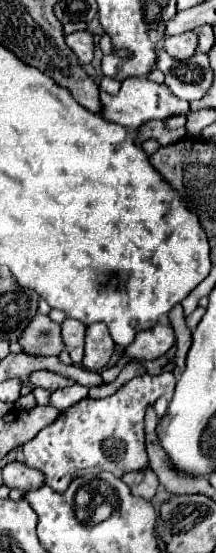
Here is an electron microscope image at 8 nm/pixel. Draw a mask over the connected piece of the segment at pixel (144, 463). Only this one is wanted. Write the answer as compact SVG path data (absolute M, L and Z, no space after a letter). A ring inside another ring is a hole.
M172 372L158 376L144 374L126 382L110 398L84 398L76 406L60 412L56 422L42 428L36 438L24 444L26 464L40 470L46 476L46 484L54 492L66 490L74 478L84 474L112 472L114 476L122 478L126 472L146 470L150 462L144 446L144 414L146 408L164 396L166 388L172 386L176 386Z

